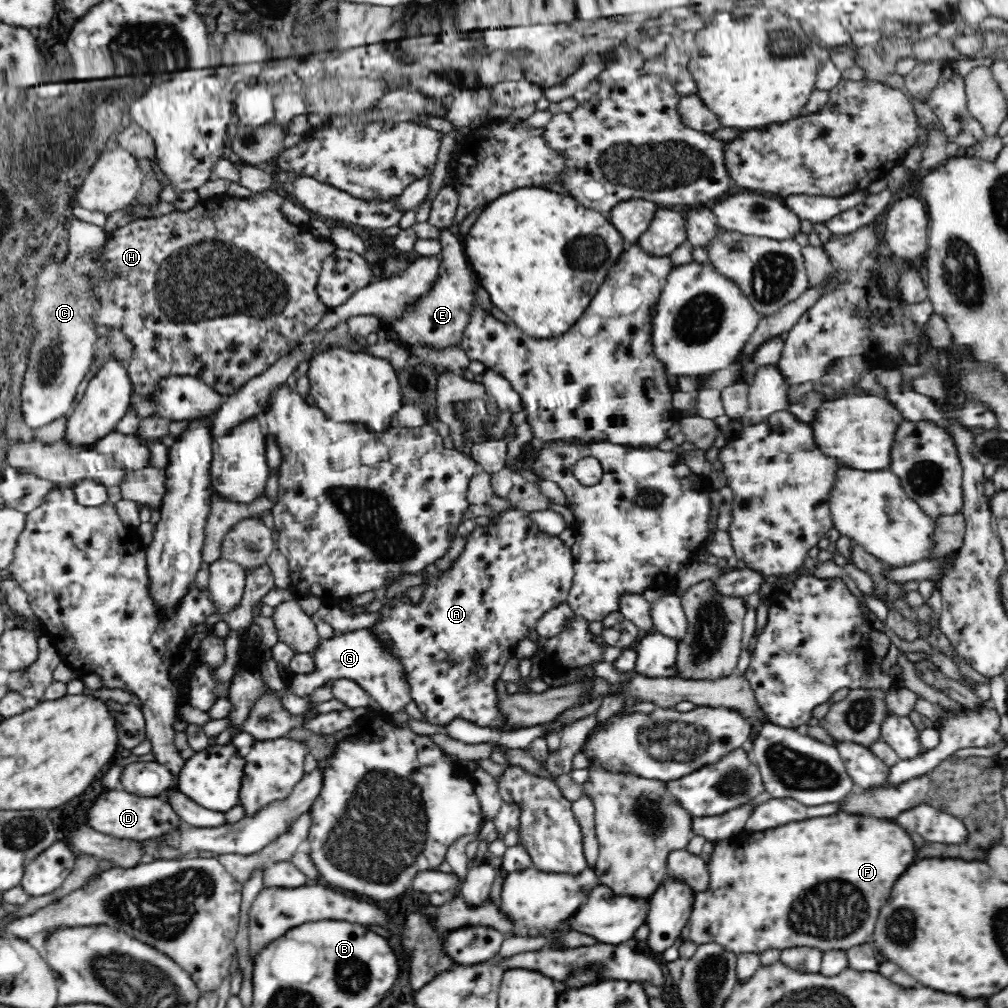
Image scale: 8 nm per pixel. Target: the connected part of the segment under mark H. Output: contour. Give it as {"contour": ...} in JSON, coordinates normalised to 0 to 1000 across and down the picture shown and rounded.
{"contour":[[[262,188],[254,194],[233,195],[226,192],[199,196],[188,208],[171,209],[159,215],[135,218],[115,227],[108,233],[105,243],[101,246],[99,259],[103,259],[105,272],[89,274],[93,284],[88,286],[87,295],[97,297],[97,306],[91,310],[91,321],[101,321],[119,326],[130,339],[131,351],[128,358],[128,371],[133,388],[150,397],[155,379],[173,371],[174,373],[192,373],[200,377],[216,391],[231,392],[239,387],[248,377],[265,369],[267,365],[280,355],[313,321],[328,308],[316,296],[313,284],[318,272],[321,258],[326,256],[334,244],[328,238],[313,235],[304,223],[289,220],[279,209],[277,195],[272,188]]]}

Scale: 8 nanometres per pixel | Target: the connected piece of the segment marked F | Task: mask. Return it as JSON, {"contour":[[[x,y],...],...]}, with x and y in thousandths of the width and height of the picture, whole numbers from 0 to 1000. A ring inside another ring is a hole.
{"contour":[[[831,806],[825,812],[786,814],[782,816],[782,819],[761,821],[749,826],[734,825],[729,829],[724,829],[709,836],[706,852],[701,858],[702,864],[704,864],[704,881],[702,881],[702,885],[690,885],[688,903],[685,907],[682,919],[678,921],[675,927],[676,931],[677,933],[687,932],[692,937],[709,933],[716,939],[722,940],[722,942],[731,947],[737,944],[754,946],[763,938],[774,940],[775,942],[786,939],[806,939],[813,941],[817,945],[823,941],[841,942],[849,938],[849,937],[864,935],[861,933],[861,929],[867,925],[867,919],[869,919],[869,913],[871,913],[871,905],[879,899],[879,895],[883,891],[883,885],[885,885],[889,873],[895,869],[895,865],[899,865],[899,861],[903,861],[903,857],[907,857],[911,853],[909,847],[911,847],[911,841],[909,841],[905,829],[895,819],[891,819],[891,815],[879,813],[879,812],[867,812],[863,808]]]}

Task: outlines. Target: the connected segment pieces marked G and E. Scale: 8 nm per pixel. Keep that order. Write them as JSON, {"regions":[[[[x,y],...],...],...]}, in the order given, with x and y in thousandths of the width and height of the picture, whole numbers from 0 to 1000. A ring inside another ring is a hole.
{"regions":[[[[364,623],[344,628],[332,628],[327,633],[315,634],[314,642],[309,647],[311,663],[305,668],[292,668],[283,676],[284,685],[273,686],[275,692],[284,688],[292,688],[296,692],[306,692],[313,683],[323,680],[327,675],[347,674],[358,681],[368,692],[377,699],[377,703],[395,711],[402,710],[403,700],[409,694],[402,673],[398,673],[400,665],[394,655],[382,646],[374,631]]],[[[438,227],[438,242],[439,245],[439,258],[436,264],[436,276],[431,286],[424,290],[413,305],[397,317],[387,319],[387,324],[395,331],[401,341],[409,343],[413,340],[427,340],[433,344],[455,342],[458,328],[466,315],[466,308],[470,302],[470,276],[460,256],[460,244],[458,236],[454,238],[451,227]]]]}

